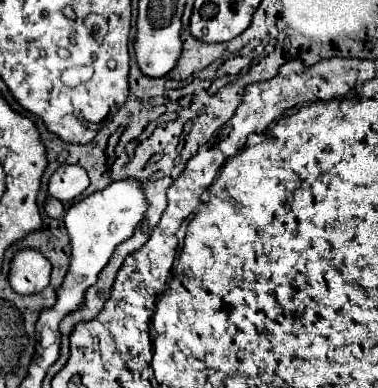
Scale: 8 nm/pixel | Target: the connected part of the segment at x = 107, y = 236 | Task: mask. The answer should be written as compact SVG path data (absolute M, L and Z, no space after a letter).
M129 178L129 180L119 180L113 182L111 186L107 186L101 192L95 192L87 198L83 198L81 202L73 204L67 212L65 212L65 228L71 240L71 260L69 260L69 272L61 284L61 288L57 290L57 304L53 308L47 308L45 312L41 312L37 326L47 324L51 330L55 330L57 340L55 344L51 344L49 348L37 348L35 350L35 360L51 360L51 364L59 358L59 346L61 346L61 334L59 334L59 322L71 314L73 310L79 310L85 302L85 292L89 286L93 286L99 278L99 272L105 268L105 264L109 262L113 250L125 242L127 238L133 236L135 226L145 218L145 210L147 210L147 200L143 194L143 188L137 180Z

